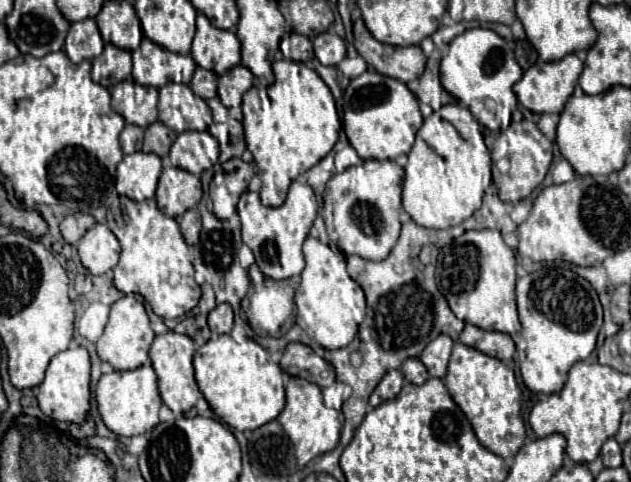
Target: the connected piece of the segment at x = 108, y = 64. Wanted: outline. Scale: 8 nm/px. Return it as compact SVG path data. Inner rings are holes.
M113 44L104 46L103 52L92 61L92 79L105 88L131 78L131 52L117 48Z

